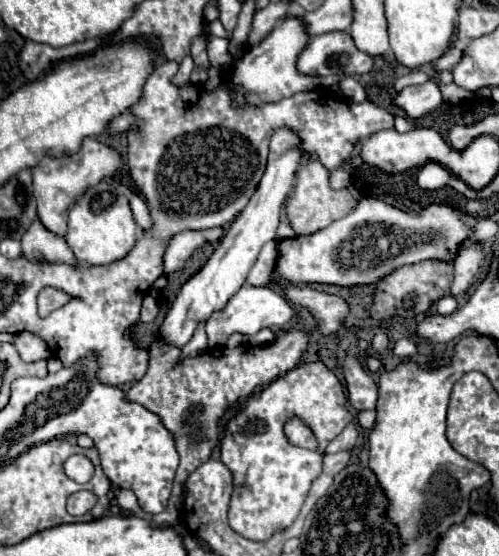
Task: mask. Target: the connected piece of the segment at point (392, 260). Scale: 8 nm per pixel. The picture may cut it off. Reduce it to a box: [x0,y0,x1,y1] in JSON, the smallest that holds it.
[275,195,473,287]

